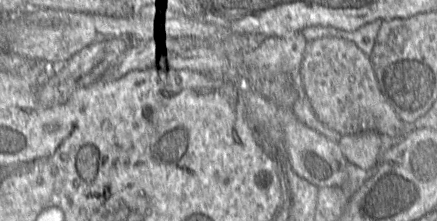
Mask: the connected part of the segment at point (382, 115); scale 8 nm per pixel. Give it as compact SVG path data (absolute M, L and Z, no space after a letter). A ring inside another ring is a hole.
M323 37L308 42L300 74L318 120L342 136L376 131L395 137L402 132L403 121L381 93L370 58L352 41Z

